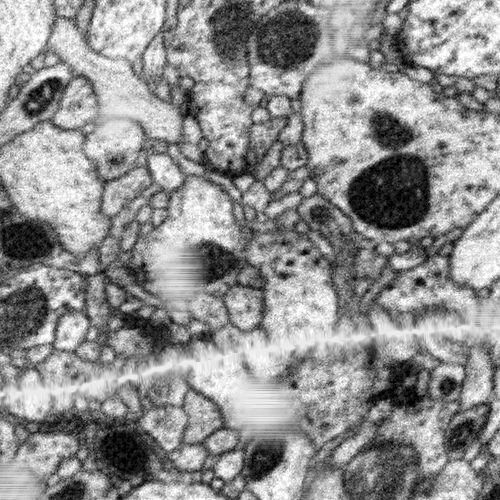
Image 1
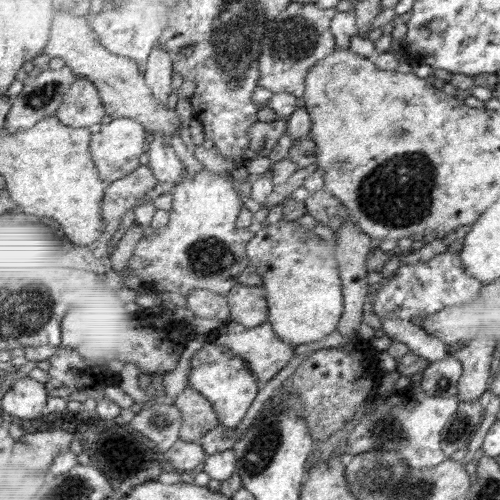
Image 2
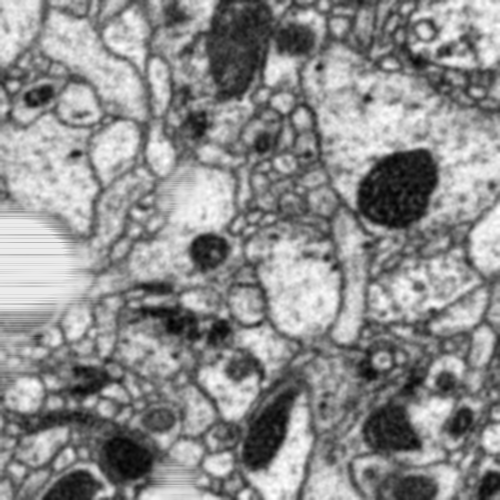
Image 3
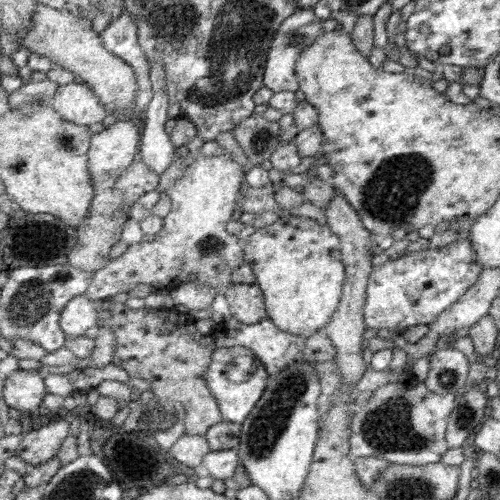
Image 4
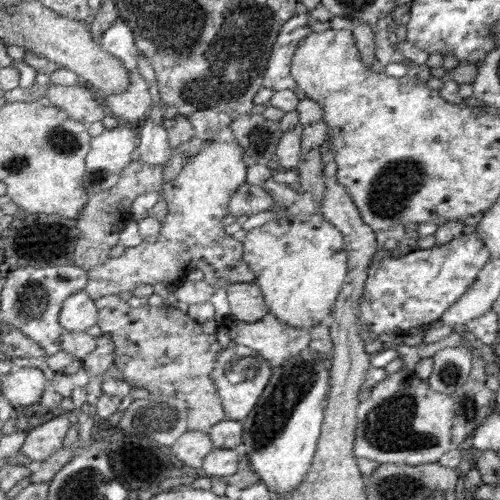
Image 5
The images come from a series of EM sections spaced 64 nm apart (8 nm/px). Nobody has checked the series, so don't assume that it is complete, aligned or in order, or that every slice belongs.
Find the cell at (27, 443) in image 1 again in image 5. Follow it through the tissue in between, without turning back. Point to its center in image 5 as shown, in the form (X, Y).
(41, 444)

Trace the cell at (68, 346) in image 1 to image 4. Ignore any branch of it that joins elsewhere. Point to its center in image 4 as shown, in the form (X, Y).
(80, 315)

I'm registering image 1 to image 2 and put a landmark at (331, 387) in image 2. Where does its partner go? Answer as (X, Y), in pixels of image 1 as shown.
(337, 386)

